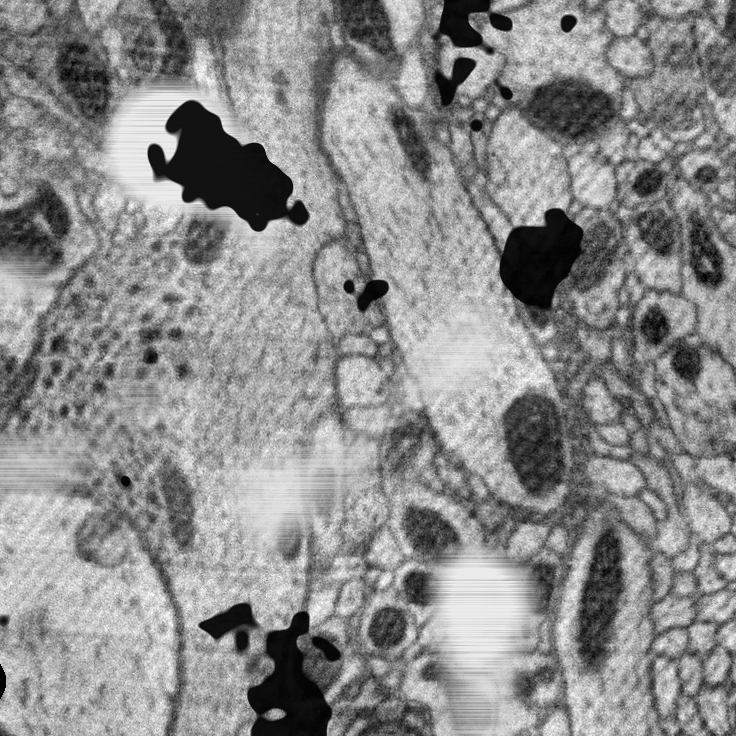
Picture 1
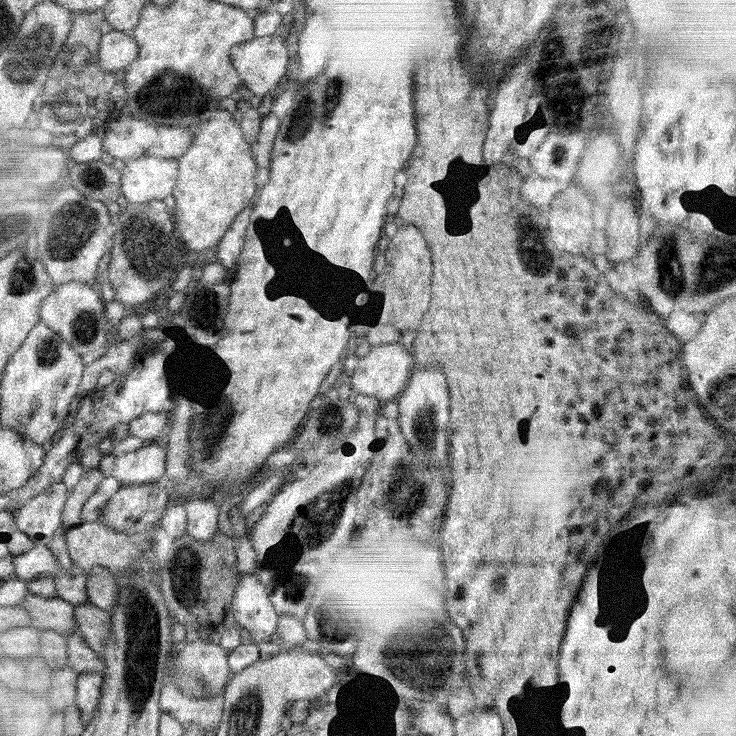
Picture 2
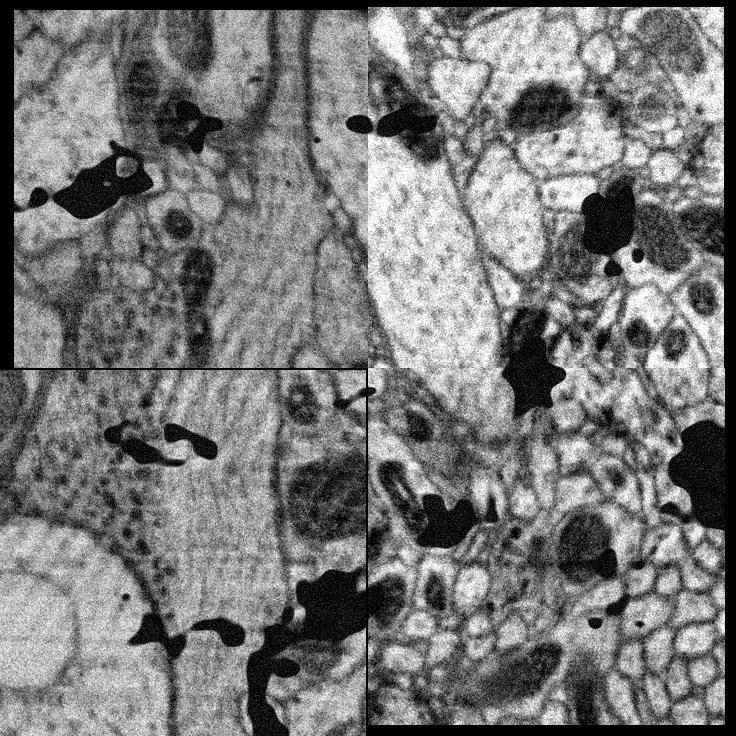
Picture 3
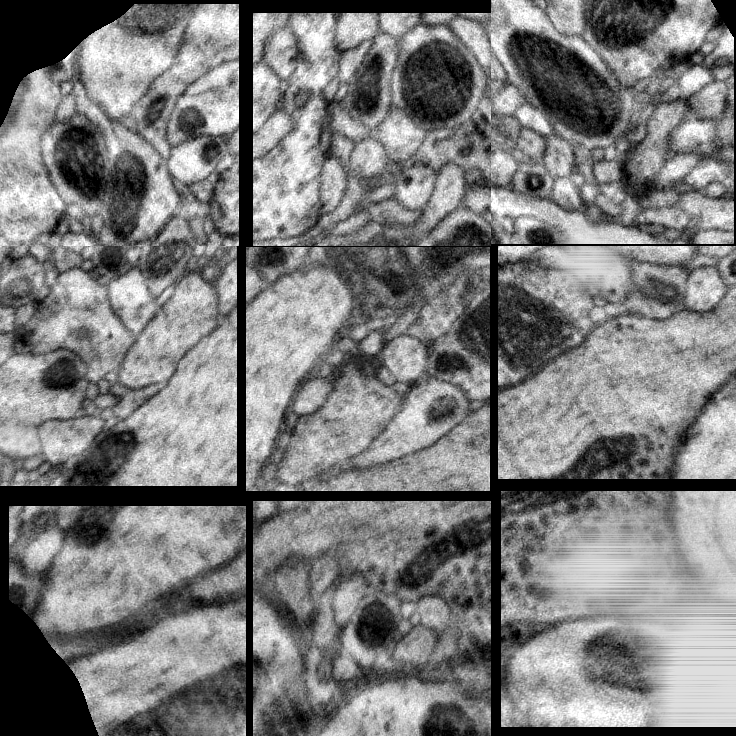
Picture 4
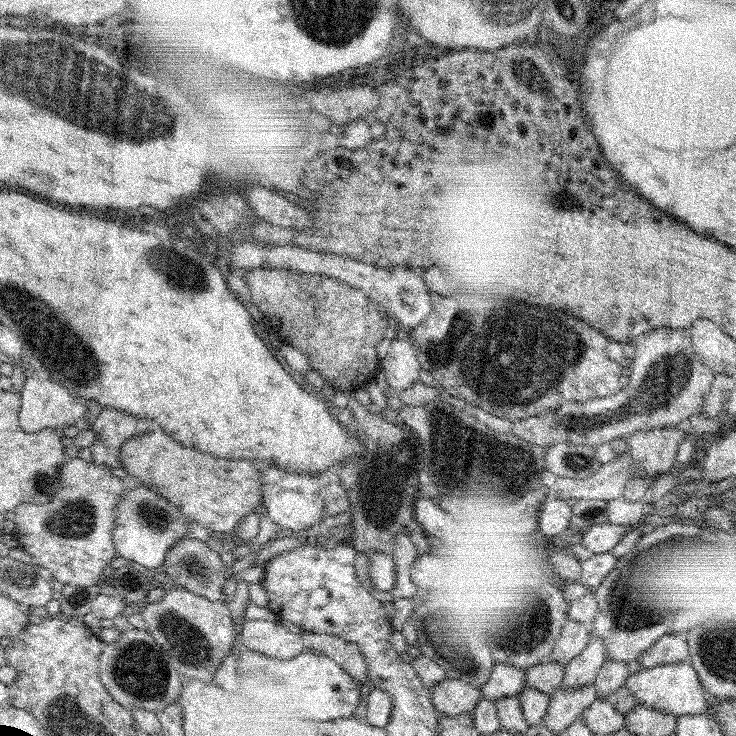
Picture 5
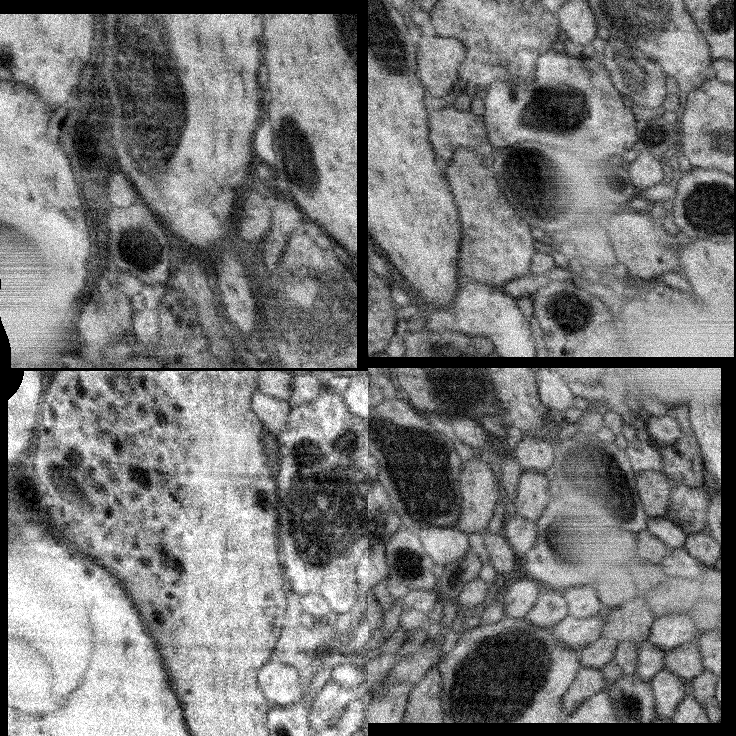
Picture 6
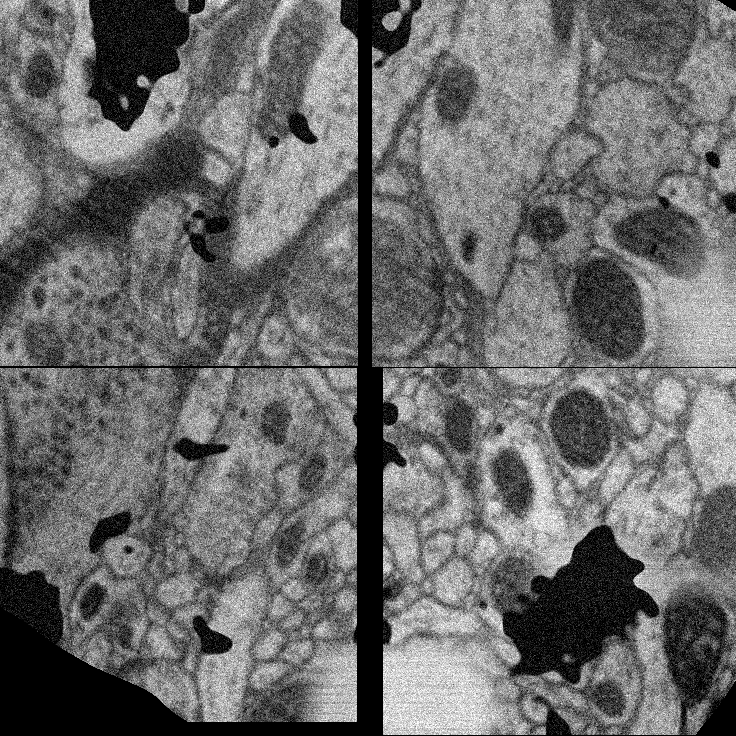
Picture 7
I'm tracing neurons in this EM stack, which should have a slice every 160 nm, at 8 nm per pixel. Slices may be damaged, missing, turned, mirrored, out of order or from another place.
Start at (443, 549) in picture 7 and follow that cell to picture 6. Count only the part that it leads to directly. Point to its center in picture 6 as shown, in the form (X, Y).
(481, 489)

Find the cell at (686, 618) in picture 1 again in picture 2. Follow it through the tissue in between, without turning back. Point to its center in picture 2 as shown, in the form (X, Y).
(94, 626)

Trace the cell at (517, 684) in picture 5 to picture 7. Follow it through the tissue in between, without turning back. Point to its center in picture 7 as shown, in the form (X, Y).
(426, 615)

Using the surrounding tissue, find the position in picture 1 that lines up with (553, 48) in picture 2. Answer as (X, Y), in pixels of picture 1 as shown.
(176, 65)

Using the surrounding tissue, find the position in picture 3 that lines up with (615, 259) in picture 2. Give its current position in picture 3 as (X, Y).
(131, 242)

